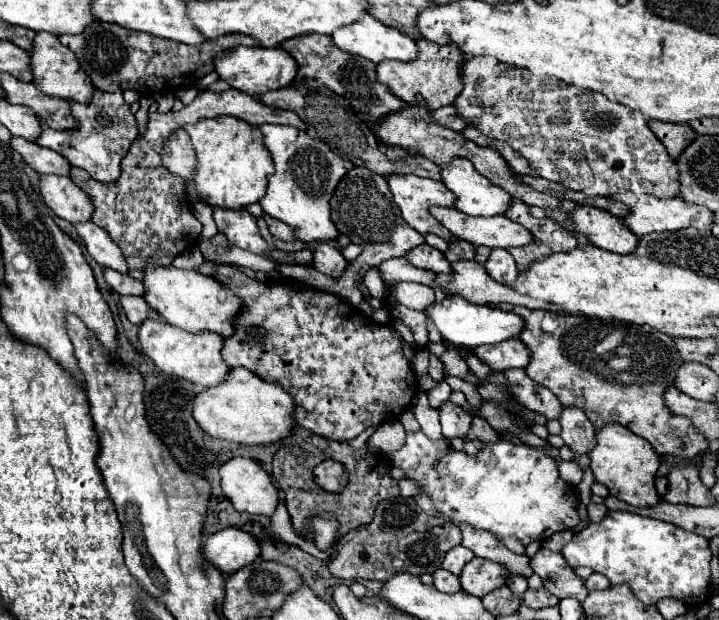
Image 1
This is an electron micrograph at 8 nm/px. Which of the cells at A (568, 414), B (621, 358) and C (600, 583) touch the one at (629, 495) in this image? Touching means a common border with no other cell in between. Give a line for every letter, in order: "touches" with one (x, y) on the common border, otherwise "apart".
A: touches (595, 441)
B: touches (632, 433)
C: apart

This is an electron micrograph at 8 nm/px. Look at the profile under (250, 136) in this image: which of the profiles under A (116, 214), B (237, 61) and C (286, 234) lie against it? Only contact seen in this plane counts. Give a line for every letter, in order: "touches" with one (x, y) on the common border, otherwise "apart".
A: touches (221, 115)
B: apart
C: apart

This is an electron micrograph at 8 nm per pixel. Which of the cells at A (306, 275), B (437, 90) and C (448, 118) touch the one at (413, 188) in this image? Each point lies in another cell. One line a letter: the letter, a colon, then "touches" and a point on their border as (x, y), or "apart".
A: touches (399, 209)
B: apart
C: apart

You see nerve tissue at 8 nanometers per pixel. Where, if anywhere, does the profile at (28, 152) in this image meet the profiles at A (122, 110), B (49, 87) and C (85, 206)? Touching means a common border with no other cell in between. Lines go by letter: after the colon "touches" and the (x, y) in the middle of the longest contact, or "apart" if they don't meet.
A: touches (54, 151)
B: apart
C: touches (55, 174)

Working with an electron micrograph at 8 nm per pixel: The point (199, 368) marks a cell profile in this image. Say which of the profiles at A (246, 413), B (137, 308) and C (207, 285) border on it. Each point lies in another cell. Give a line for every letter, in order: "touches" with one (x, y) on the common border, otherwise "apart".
A: touches (217, 383)
B: touches (150, 319)
C: touches (191, 331)

